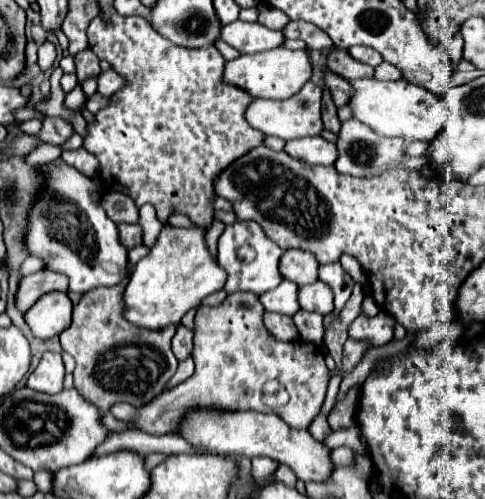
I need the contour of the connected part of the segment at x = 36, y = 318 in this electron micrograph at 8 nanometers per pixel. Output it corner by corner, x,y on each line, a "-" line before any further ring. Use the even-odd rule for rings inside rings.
54,292
44,294
36,300
36,304
24,314
26,324
32,334
40,340
48,340
66,330
72,322
72,302
68,294

